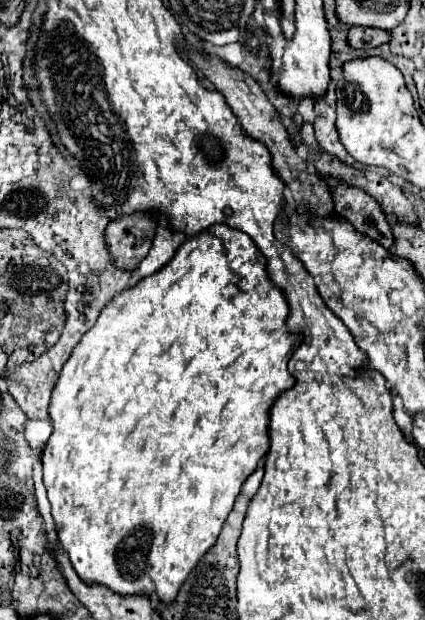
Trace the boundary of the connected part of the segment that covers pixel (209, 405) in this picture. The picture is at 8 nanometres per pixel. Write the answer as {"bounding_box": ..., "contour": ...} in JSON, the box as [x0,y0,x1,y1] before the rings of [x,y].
{"bounding_box":[43,224,303,604],"contour":[[[213,224],[201,234],[187,238],[175,256],[155,274],[141,278],[135,286],[121,290],[99,314],[95,326],[73,348],[71,358],[65,362],[57,386],[53,388],[49,416],[53,420],[53,434],[43,450],[43,482],[51,502],[51,514],[57,526],[59,542],[69,554],[73,568],[85,582],[105,584],[119,594],[157,594],[161,602],[169,604],[177,596],[183,580],[195,568],[199,556],[211,548],[219,536],[223,520],[229,516],[233,502],[247,480],[257,468],[259,460],[269,452],[269,410],[281,392],[295,384],[287,362],[295,348],[299,348],[303,334],[287,330],[289,304],[283,290],[269,280],[267,258],[257,250],[253,240],[227,224]]]}

